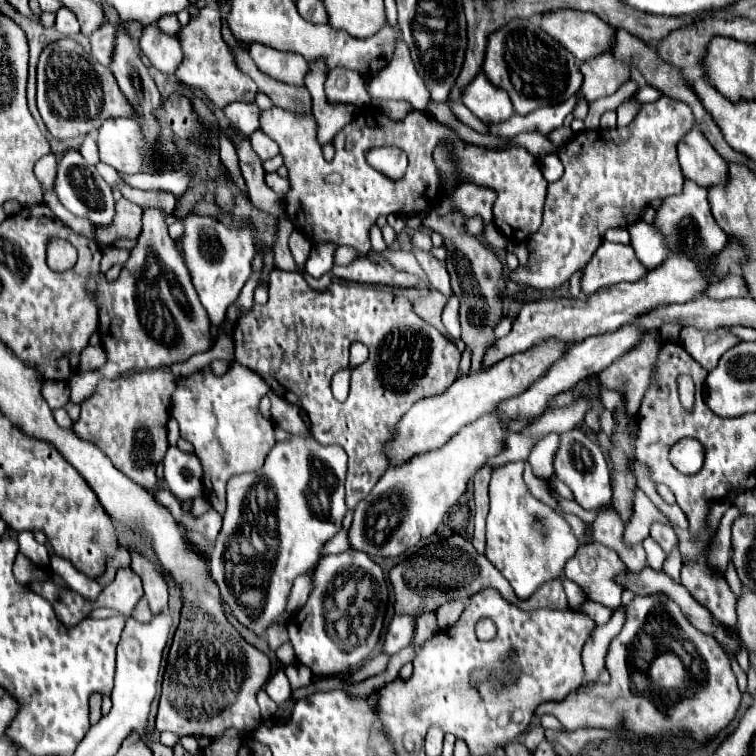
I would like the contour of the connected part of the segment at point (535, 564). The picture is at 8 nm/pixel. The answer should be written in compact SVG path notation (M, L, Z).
M523 461L497 467L489 487L491 511L486 520L485 557L511 583L517 599L525 601L543 583L559 577L579 543L569 523L549 505L535 499L523 481Z

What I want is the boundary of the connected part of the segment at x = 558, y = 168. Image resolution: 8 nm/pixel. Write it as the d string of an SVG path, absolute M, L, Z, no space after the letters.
M551 153L551 155L545 155L545 157L541 159L541 171L543 171L543 177L545 177L549 183L553 183L553 181L557 181L557 179L563 175L563 165L561 165L559 157Z

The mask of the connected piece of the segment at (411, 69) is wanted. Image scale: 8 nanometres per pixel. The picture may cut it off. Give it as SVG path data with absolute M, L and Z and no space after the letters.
M397 41L393 61L369 77L367 93L373 99L405 99L417 111L425 111L431 97L423 79L417 75L409 49L403 41Z

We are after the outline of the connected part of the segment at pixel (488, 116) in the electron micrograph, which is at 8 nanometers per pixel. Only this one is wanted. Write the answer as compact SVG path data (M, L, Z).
M483 71L465 87L463 105L487 125L507 121L513 115L513 105L509 103L507 93L503 93L503 89L495 89Z

